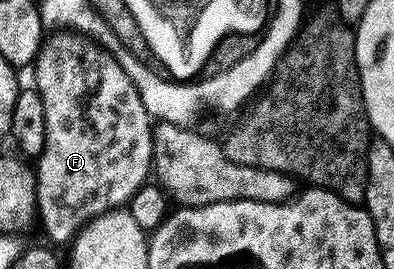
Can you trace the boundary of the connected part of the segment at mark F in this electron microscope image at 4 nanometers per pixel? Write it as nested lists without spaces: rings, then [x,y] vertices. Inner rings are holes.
[[[60,29],[57,35],[49,34],[44,42],[40,45],[40,51],[36,55],[34,70],[36,70],[35,90],[39,91],[42,97],[42,105],[46,105],[46,145],[44,146],[43,155],[39,156],[38,163],[40,168],[35,168],[36,176],[36,210],[38,212],[39,226],[44,226],[44,231],[56,243],[69,244],[85,221],[91,220],[93,217],[111,208],[113,205],[125,204],[137,188],[142,185],[140,174],[144,170],[149,170],[152,158],[152,133],[154,130],[153,120],[150,118],[146,107],[142,103],[142,97],[134,85],[134,81],[126,73],[126,69],[116,60],[115,54],[104,47],[99,47],[95,43],[95,38],[89,37],[84,33],[77,33],[72,29]]]

